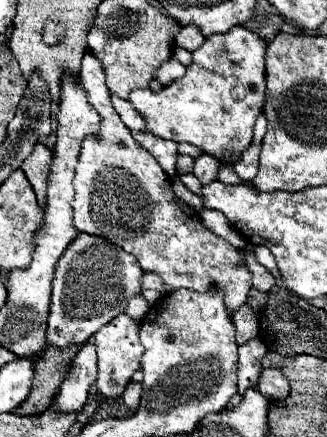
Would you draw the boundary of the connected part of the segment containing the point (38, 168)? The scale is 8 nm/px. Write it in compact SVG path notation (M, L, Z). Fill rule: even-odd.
M37 144L33 154L23 162L21 170L25 172L29 184L37 194L37 204L43 208L47 200L47 160L51 160L51 150L43 144Z

